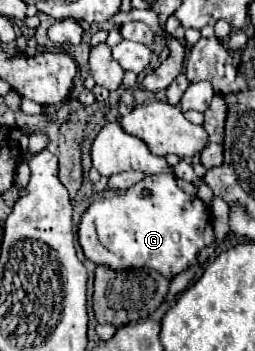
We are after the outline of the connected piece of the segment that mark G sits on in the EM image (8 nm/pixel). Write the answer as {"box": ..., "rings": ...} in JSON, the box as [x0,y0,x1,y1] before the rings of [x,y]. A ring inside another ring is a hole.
{"box":[78,175,216,281],"rings":[[[150,175],[144,177],[140,183],[130,187],[128,191],[120,191],[114,197],[104,197],[96,199],[88,205],[88,209],[82,213],[80,225],[78,225],[78,243],[86,255],[88,261],[96,265],[110,267],[114,271],[130,271],[130,269],[154,269],[168,281],[174,279],[176,275],[184,273],[188,267],[198,263],[198,255],[202,249],[210,247],[216,243],[216,233],[214,233],[214,217],[204,201],[200,201],[194,195],[184,193],[174,175]],[[148,189],[150,195],[144,197],[142,191]]]}

